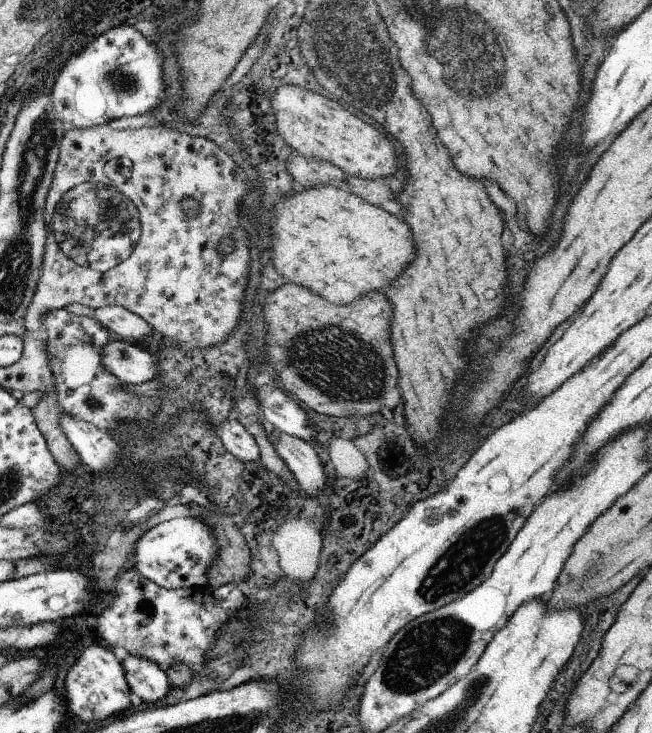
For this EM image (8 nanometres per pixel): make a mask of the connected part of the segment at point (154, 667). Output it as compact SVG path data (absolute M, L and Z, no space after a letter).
M129 654L122 664L129 687L138 698L148 704L166 698L172 686L167 674L155 662Z

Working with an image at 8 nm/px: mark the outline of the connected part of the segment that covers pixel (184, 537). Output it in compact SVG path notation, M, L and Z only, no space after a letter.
M179 517L148 529L135 545L136 570L165 589L198 588L208 585L207 572L218 554L213 528L198 517Z

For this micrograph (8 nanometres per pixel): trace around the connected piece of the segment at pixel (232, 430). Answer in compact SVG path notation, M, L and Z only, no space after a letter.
M229 417L218 427L223 446L242 462L253 463L261 458L259 446L248 429L236 417Z

